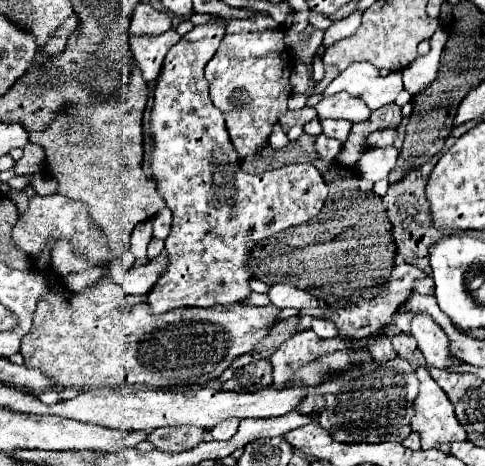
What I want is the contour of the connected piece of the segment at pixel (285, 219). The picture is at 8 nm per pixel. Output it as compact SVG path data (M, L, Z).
M220 16L194 26L188 34L174 44L164 60L162 74L154 90L154 106L150 114L152 134L152 158L150 170L156 182L158 194L172 210L174 222L170 236L166 238L166 252L170 256L168 272L148 292L148 302L154 314L162 314L184 306L230 306L250 294L248 280L252 274L244 268L250 250L264 238L274 236L280 230L302 224L316 216L328 196L328 186L320 172L312 164L290 164L272 170L270 176L250 176L242 172L240 160L226 136L226 124L222 112L212 106L208 96L208 84L204 78L204 66L218 50L226 32L226 22Z

